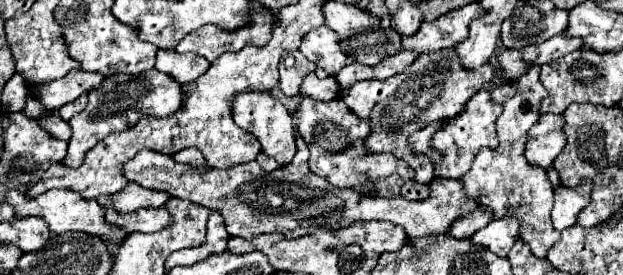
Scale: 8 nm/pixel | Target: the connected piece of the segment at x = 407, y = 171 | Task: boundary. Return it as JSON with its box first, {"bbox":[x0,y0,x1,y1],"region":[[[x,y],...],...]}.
{"bbox":[295,98,415,198],"region":[[[301,98],[295,120],[301,138],[311,150],[309,170],[335,188],[349,188],[349,190],[365,190],[365,180],[373,182],[371,194],[375,198],[395,198],[401,196],[401,184],[413,180],[415,170],[405,162],[397,160],[393,154],[367,154],[365,152],[365,138],[371,132],[371,120],[355,116],[339,98],[329,102],[317,102],[313,98]]]}

